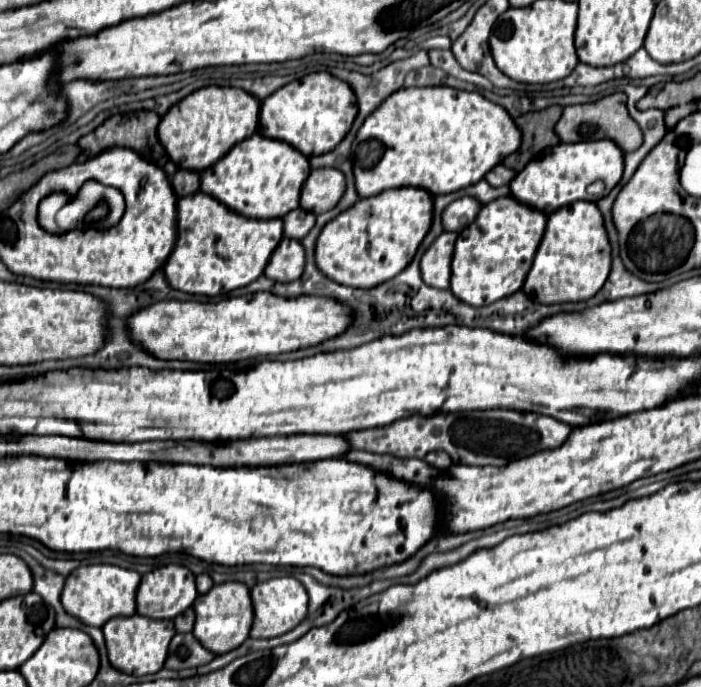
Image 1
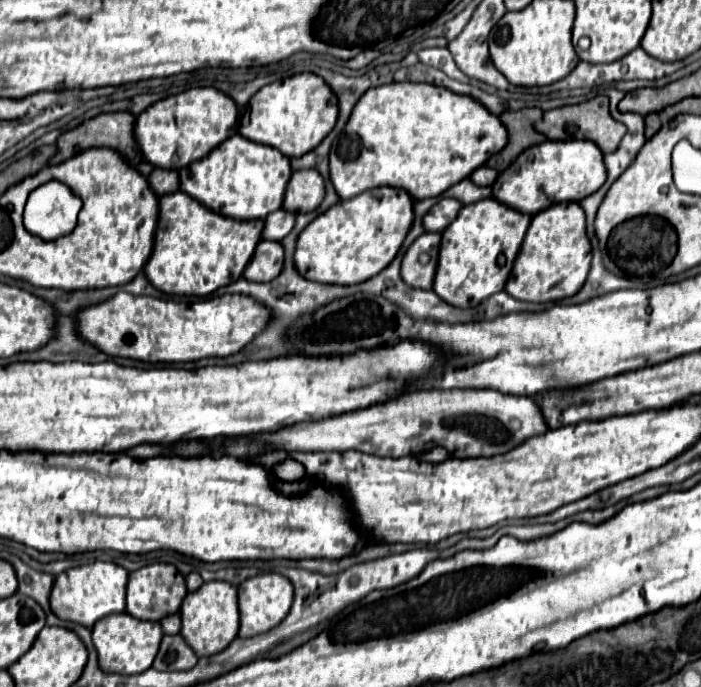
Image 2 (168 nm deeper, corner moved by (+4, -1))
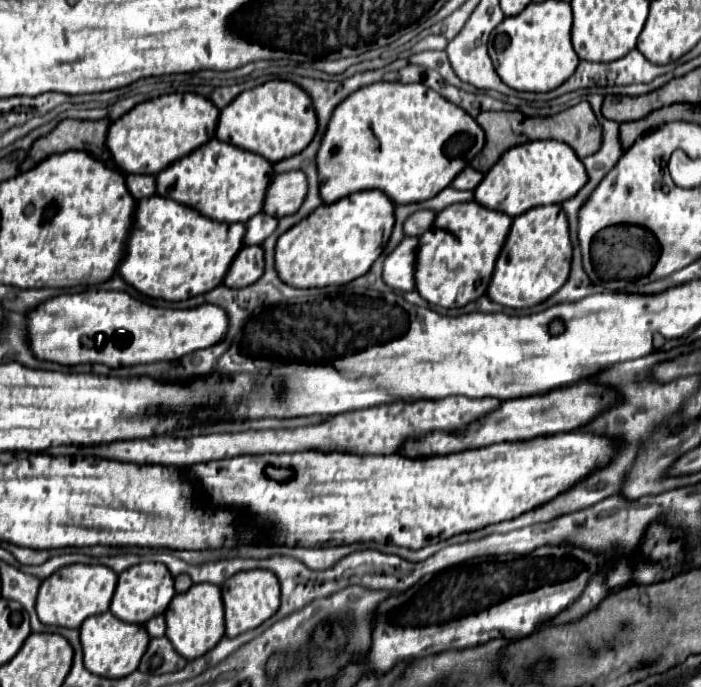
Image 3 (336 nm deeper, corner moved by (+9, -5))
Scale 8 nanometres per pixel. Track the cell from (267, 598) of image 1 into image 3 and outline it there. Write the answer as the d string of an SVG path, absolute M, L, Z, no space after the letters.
M242 571L222 585L222 599L226 613L226 637L238 637L250 629L256 629L276 613L280 607L280 585L276 581L276 575L270 571Z

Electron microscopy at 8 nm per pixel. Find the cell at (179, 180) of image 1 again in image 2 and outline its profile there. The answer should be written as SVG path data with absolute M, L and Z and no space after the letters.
M153 169L151 175L147 177L147 181L157 197L175 193L179 189L179 177L175 171L169 171L169 169Z

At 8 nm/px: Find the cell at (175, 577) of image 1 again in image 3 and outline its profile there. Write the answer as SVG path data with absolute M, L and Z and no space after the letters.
M140 563L140 565L134 565L134 567L130 567L118 575L118 585L116 585L116 593L112 597L110 611L126 623L144 625L144 621L164 613L174 595L176 595L174 579L172 579L166 565L162 565L162 563Z

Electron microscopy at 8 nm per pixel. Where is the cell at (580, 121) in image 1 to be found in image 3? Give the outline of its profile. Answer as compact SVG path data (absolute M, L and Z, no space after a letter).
M580 101L552 117L528 117L522 121L520 129L528 139L556 139L568 143L580 159L594 155L602 145L602 125L588 101Z

